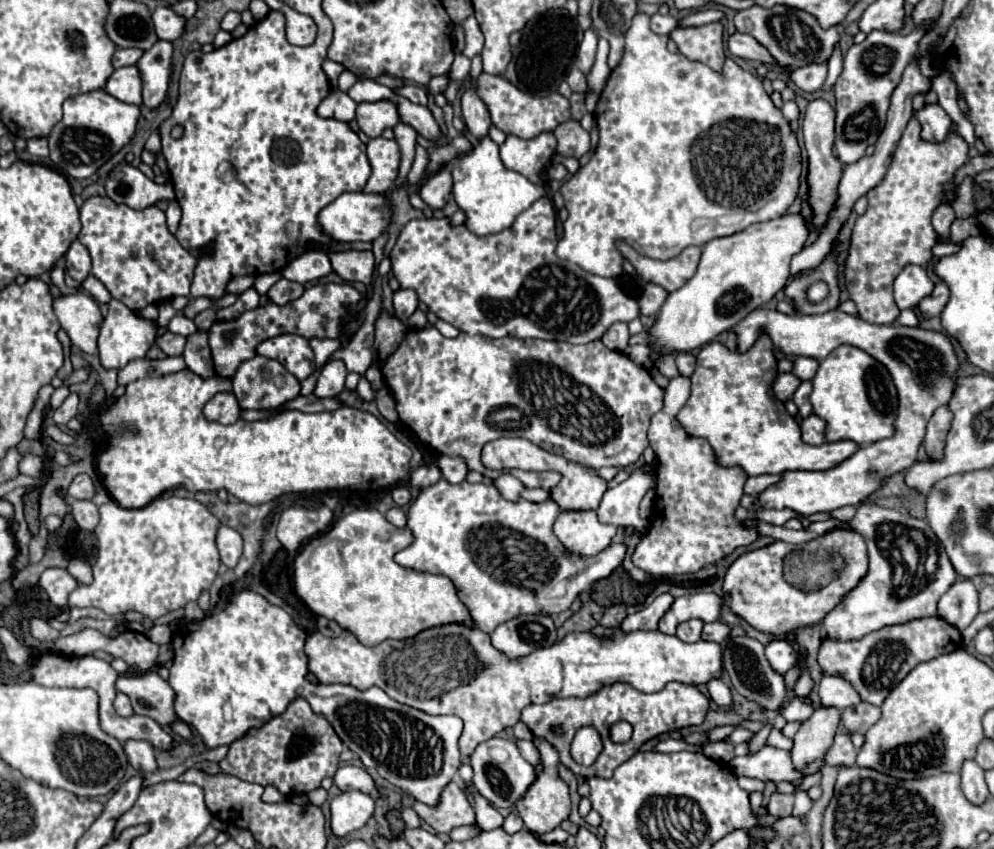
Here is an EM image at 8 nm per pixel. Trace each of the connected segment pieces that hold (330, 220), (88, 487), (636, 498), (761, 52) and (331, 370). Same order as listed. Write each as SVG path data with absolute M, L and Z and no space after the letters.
M344 193L328 207L324 207L318 215L318 223L322 231L340 243L356 243L356 241L374 241L382 235L392 223L392 205L390 197L382 193Z
M84 473L84 475L78 475L72 485L68 487L68 495L74 497L74 499L92 499L96 495L96 489L94 489L94 483L92 479Z
M634 469L632 475L616 485L610 487L602 501L600 507L596 509L598 517L602 523L610 523L616 527L636 527L638 531L646 533L648 531L648 521L640 519L638 515L638 505L642 501L642 497L646 495L646 491L652 487L652 475L642 473L640 469Z
M734 33L728 39L728 49L732 55L742 57L742 59L754 59L766 65L776 65L776 59L768 53L768 49L764 49L764 45L760 45L752 35L746 33Z
M330 361L324 365L318 381L314 395L316 397L334 397L340 395L344 389L344 379L346 379L346 367L342 361Z

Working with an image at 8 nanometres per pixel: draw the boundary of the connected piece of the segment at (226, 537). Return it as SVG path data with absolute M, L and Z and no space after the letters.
M222 525L216 535L216 545L220 551L222 563L228 567L236 567L236 563L240 561L240 555L242 555L240 533L236 533L236 529L228 529L226 525Z

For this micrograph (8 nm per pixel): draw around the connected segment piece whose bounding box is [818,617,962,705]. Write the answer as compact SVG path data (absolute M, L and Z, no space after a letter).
M924 617L924 619L916 619L916 621L906 621L904 625L890 625L888 629L878 629L876 633L868 633L868 637L862 637L860 641L836 641L832 637L826 637L826 639L822 639L822 645L818 651L818 663L826 675L840 675L846 681L850 681L862 701L872 703L872 705L882 705L882 701L888 697L888 693L918 663L930 661L944 653L950 653L950 641L952 641L952 651L962 647L962 635L954 625L946 623L942 617Z

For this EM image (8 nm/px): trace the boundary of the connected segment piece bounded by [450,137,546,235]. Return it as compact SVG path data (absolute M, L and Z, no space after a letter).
M490 137L480 139L480 143L468 155L456 159L450 167L454 177L454 199L460 209L466 211L468 229L480 235L500 233L508 229L514 223L514 217L518 217L534 201L546 195L542 185L536 185L524 175L502 165L498 157L498 145Z

